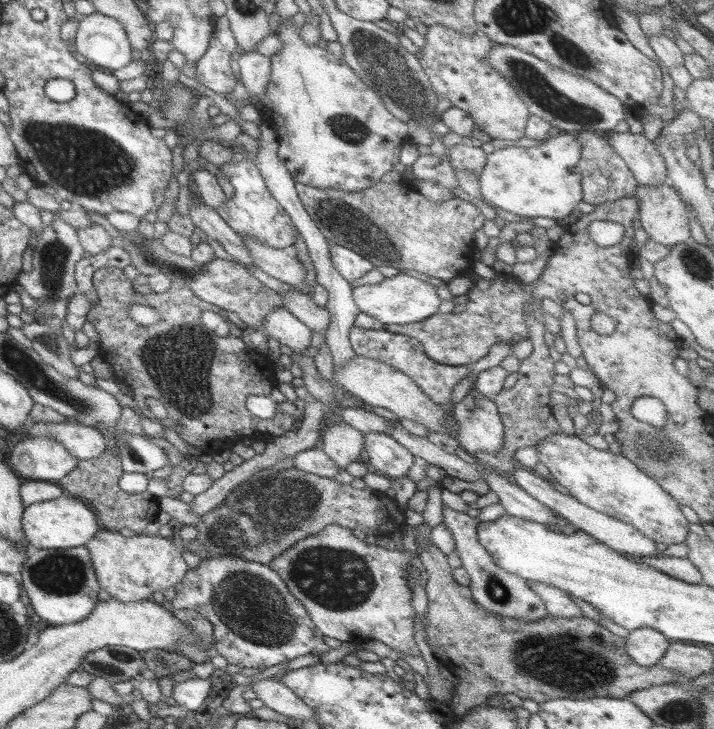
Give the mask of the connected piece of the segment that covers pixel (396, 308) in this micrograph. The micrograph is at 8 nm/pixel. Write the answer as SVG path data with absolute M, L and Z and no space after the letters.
M407 273L386 277L376 284L366 284L353 288L353 299L359 313L366 314L382 325L406 325L421 322L437 314L442 301L436 287Z

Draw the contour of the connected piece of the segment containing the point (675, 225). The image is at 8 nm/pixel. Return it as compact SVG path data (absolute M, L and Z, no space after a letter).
M669 184L638 187L638 220L647 238L672 247L690 238L690 214L678 192Z

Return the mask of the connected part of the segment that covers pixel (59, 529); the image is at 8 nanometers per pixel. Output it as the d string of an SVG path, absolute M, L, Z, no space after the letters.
M70 494L31 504L24 510L21 523L26 541L34 549L70 549L85 546L100 530L92 508Z

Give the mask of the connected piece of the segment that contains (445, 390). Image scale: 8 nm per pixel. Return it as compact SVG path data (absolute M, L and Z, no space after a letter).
M354 325L349 332L349 341L355 354L362 358L374 358L380 362L386 362L390 366L404 372L416 382L416 384L432 399L436 404L449 408L452 400L452 390L454 386L464 380L472 368L472 363L462 366L448 366L446 364L434 362L423 353L423 346L415 338L402 334L394 334L382 328L380 330L364 330Z

